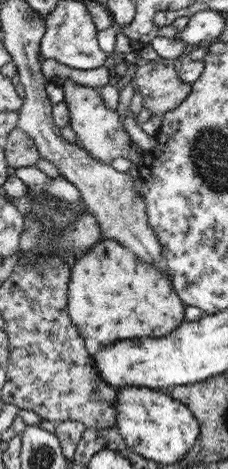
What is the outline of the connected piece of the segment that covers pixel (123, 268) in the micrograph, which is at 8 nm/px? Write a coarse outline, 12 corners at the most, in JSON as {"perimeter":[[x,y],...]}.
{"perimeter":[[110,239],[72,258],[67,314],[102,346],[185,321],[170,280]]}

